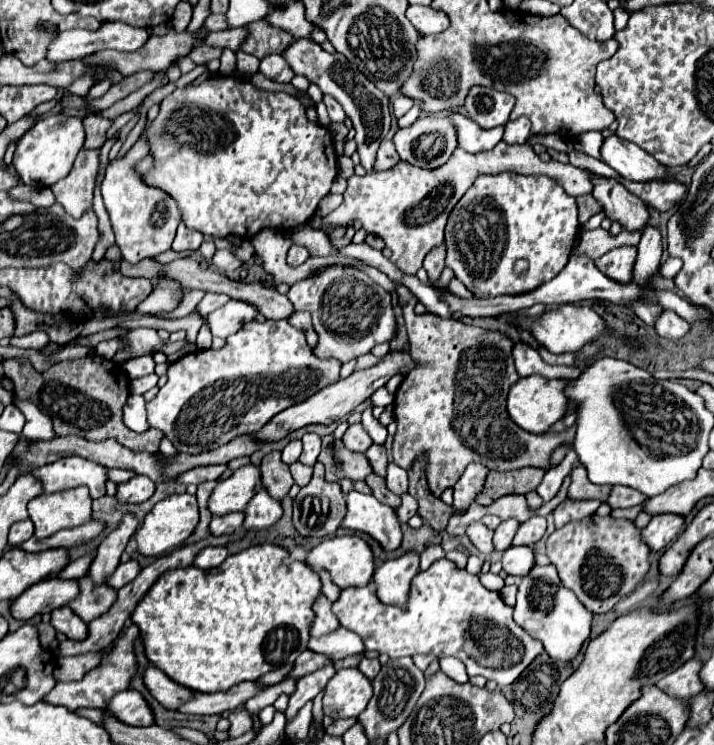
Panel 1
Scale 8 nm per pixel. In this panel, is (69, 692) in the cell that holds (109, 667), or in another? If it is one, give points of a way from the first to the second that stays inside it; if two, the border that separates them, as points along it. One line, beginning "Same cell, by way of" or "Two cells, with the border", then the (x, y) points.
Same cell, by way of (97, 684)

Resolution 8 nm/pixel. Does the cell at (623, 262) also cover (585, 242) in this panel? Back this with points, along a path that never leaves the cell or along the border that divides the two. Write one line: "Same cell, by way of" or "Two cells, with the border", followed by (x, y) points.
Two cells, with the border (595, 262), (597, 259), (599, 259), (599, 257), (602, 257), (605, 253), (608, 253), (613, 249), (625, 245), (636, 246)

